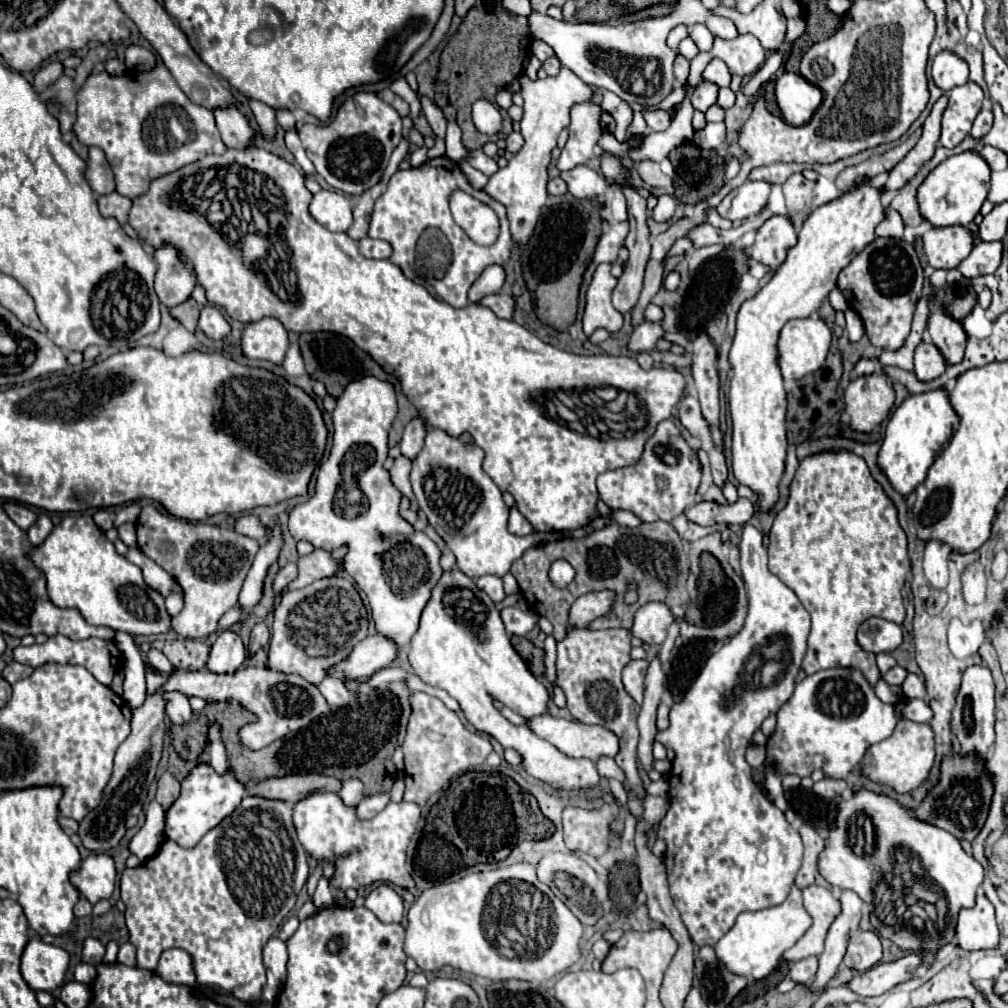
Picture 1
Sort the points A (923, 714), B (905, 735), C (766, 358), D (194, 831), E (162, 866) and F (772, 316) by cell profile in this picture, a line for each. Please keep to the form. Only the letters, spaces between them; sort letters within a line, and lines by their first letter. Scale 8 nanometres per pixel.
A
B
C F
D
E

